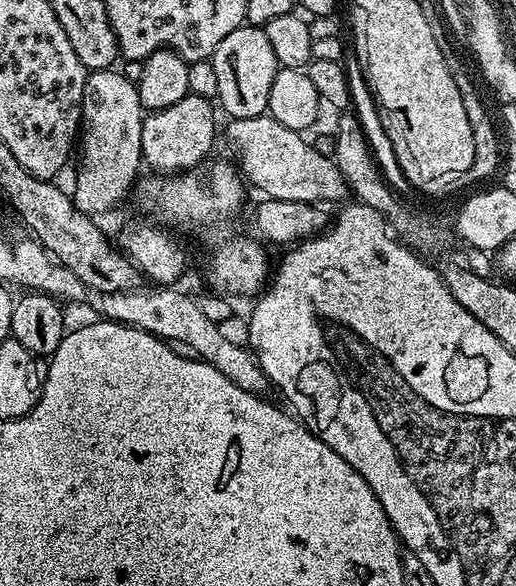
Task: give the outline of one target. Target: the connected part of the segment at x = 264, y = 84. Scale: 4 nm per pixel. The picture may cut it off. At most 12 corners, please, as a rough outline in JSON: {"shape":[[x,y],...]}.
{"shape":[[264,28],[231,31],[211,58],[230,118],[269,108],[279,68]]}

